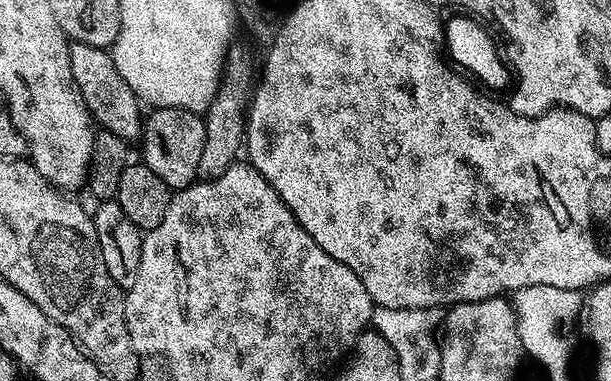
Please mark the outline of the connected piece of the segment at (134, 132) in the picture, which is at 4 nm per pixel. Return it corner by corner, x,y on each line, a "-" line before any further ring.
75,42
71,44
69,62
73,66
75,85
79,87
83,101
87,103
92,121
100,129
117,134
125,141
138,141
143,134
145,112
139,97
129,86
129,82
121,78
115,65
114,55
106,48

